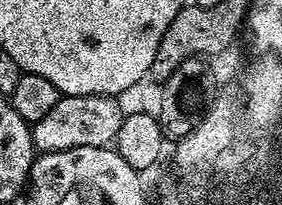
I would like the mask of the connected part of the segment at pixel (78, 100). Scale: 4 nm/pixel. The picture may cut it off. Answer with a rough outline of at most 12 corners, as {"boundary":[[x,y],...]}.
{"boundary":[[60,96],[31,125],[39,153],[110,146],[119,97]]}

